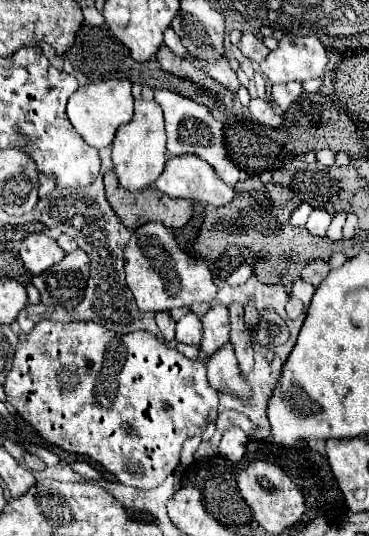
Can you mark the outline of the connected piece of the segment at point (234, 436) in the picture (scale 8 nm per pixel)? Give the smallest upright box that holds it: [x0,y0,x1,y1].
[220,427,246,463]

